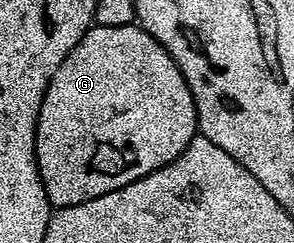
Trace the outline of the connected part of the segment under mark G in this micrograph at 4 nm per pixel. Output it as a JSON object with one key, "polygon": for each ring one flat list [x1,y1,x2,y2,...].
{"polygon":[[134,22,127,26,94,26,87,29,81,41,75,45,63,58,59,70,51,78,51,82,45,91,45,97,41,103,41,113,37,119,37,165,43,186,47,190,47,198,54,209,75,206,79,202,87,202,91,198,99,198,99,194,107,194,111,190,119,190,119,186,127,186,179,158,183,150,198,135,197,111,191,90,171,54,147,30,143,30,140,24]]}

